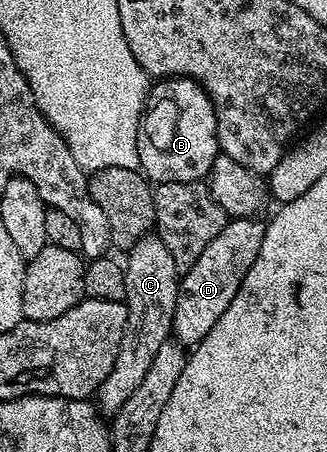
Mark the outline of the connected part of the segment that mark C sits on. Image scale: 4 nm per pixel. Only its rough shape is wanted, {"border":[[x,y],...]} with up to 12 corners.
{"border":[[157,235],[128,250],[129,313],[95,393],[116,414],[170,339],[179,270]]}

